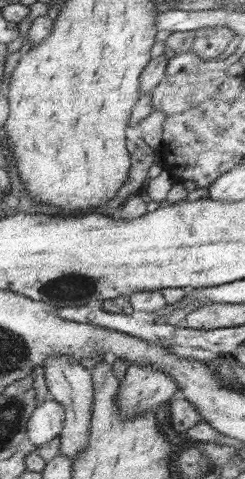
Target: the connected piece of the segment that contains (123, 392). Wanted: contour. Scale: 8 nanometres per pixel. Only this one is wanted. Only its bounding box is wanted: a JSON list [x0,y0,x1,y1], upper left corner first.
[117,362,179,420]

